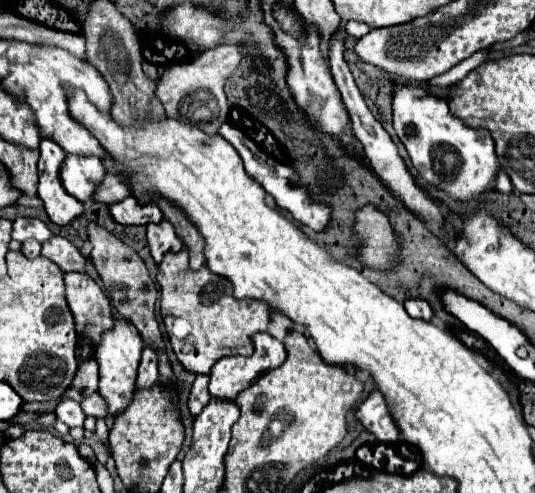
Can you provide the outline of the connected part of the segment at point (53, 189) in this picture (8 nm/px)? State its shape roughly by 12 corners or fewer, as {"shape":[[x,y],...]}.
{"shape":[[40,142],[38,196],[50,220],[72,224],[84,204],[64,192],[60,164],[66,152]]}

